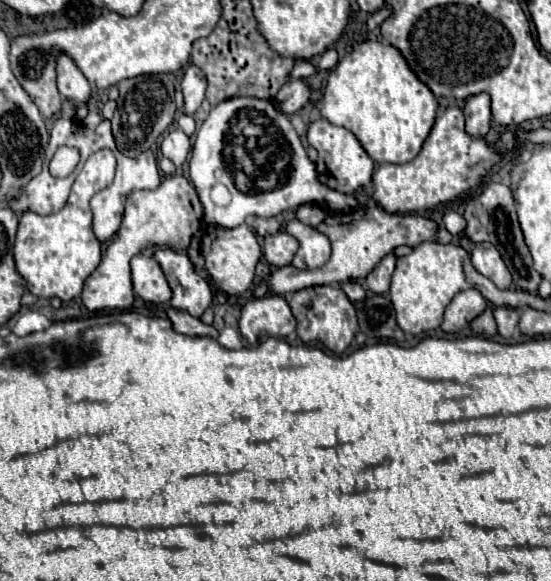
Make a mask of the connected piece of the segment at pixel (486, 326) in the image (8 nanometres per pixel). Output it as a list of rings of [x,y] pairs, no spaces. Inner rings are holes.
[[[488,306],[486,312],[482,312],[476,320],[470,322],[470,328],[474,330],[474,334],[478,336],[486,336],[486,338],[492,338],[498,330],[496,330],[496,322],[494,322],[494,314],[492,314],[492,308]]]

